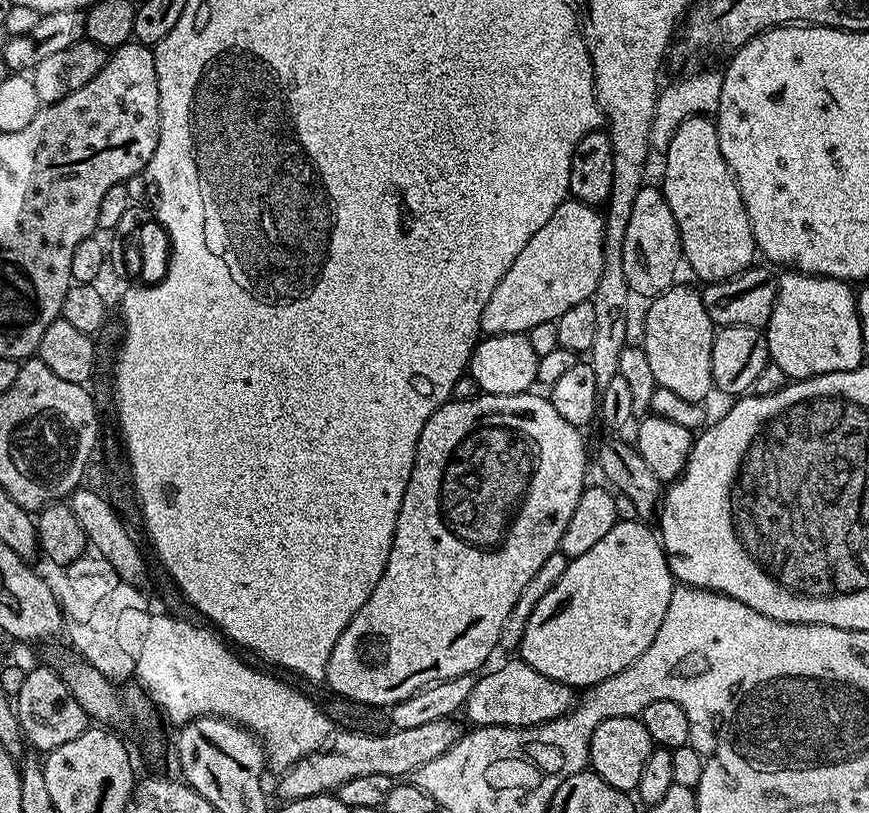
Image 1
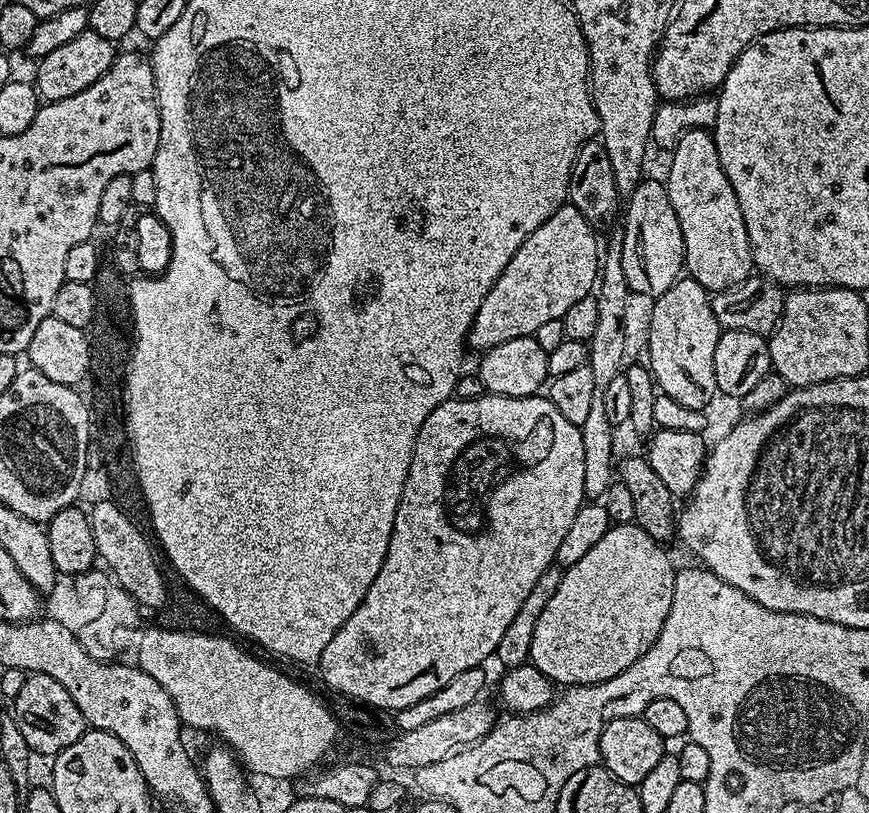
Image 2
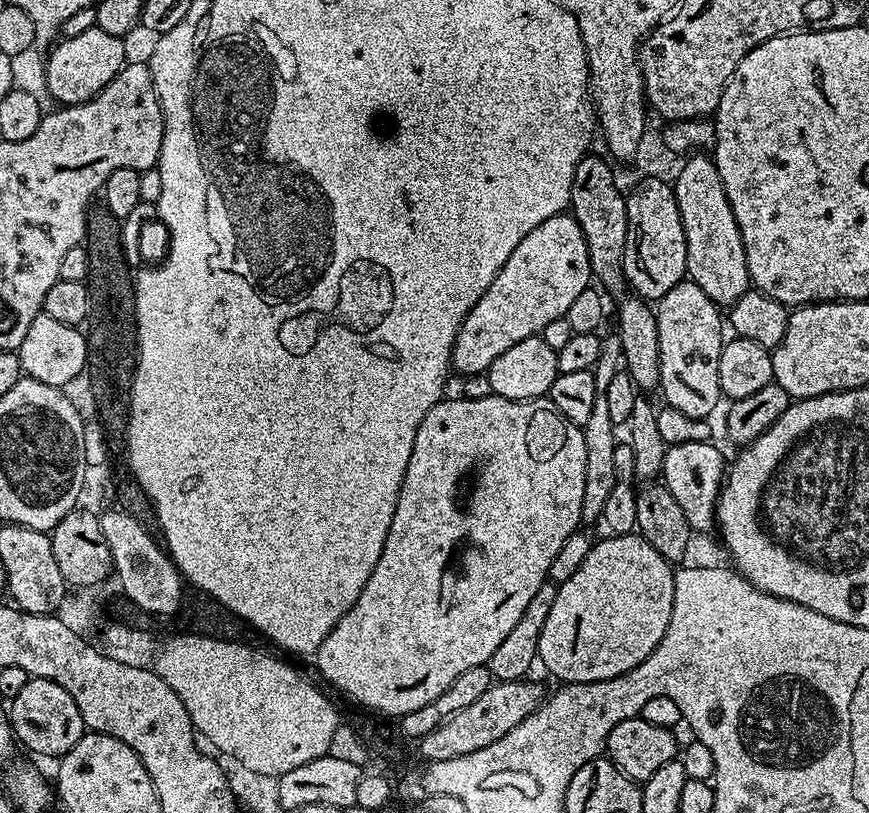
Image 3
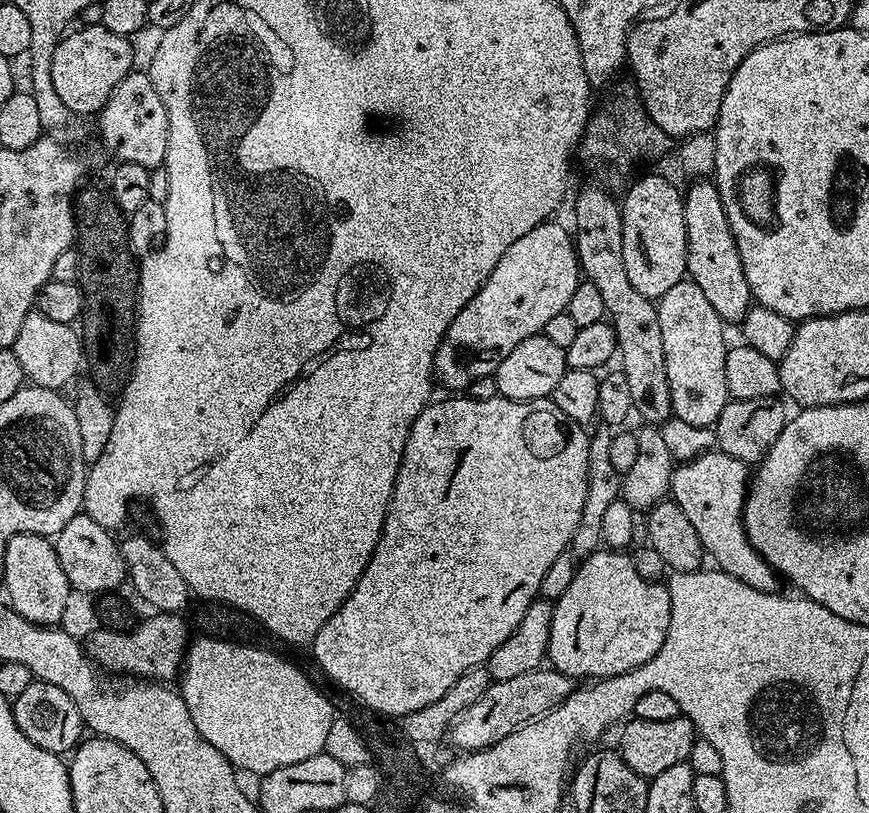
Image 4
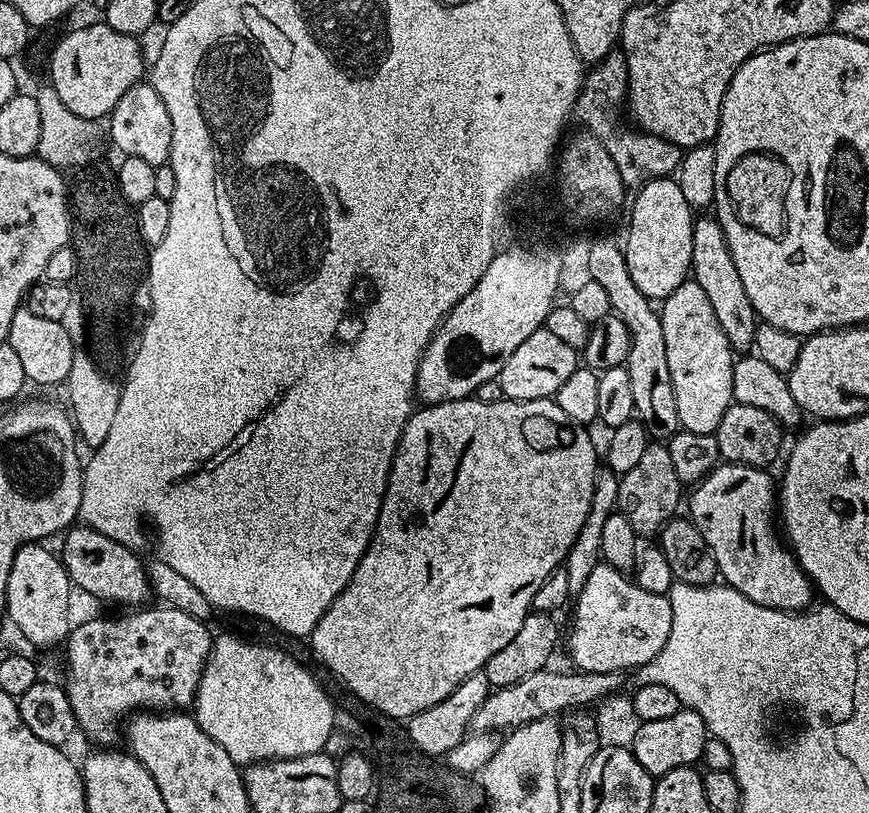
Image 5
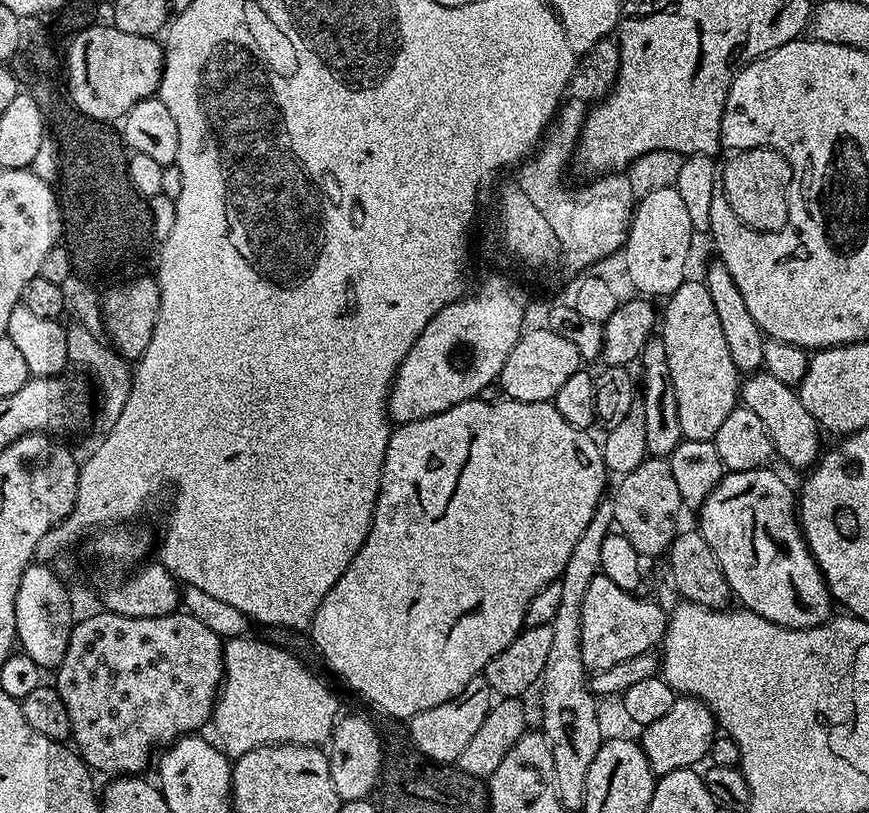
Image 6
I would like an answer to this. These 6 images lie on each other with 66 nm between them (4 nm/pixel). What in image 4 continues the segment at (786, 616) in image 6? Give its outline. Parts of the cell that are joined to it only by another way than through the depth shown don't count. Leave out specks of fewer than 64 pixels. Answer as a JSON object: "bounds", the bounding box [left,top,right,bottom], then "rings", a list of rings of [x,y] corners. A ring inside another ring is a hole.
{"bounds":[670,450,774,592],"rings":[[[713,450],[673,467],[670,496],[682,514],[690,518],[690,526],[694,526],[705,553],[716,559],[715,567],[719,571],[738,578],[738,582],[746,582],[746,586],[754,590],[771,592],[774,588],[772,568],[757,554],[744,529],[742,509],[744,499],[748,497],[749,483],[749,465],[738,458],[730,458],[730,454]]]}

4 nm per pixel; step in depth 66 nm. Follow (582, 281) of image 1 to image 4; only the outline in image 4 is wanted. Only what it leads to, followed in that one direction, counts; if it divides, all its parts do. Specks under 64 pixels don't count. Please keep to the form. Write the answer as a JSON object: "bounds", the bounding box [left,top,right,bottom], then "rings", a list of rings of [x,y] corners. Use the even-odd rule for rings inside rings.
{"bounds":[434,222,582,390],"rings":[[[556,222],[539,224],[534,230],[530,230],[530,234],[522,234],[522,238],[518,238],[514,246],[510,246],[506,254],[502,254],[498,266],[494,266],[490,278],[486,278],[478,294],[474,294],[474,298],[470,298],[470,302],[466,302],[466,306],[458,310],[458,318],[450,322],[436,351],[434,376],[439,383],[441,380],[448,388],[467,390],[471,384],[478,382],[478,378],[495,376],[500,363],[509,356],[510,350],[514,350],[514,346],[518,346],[518,342],[526,342],[526,338],[541,335],[546,322],[550,322],[554,314],[567,309],[570,294],[574,294],[582,279],[580,259],[576,257],[573,233],[569,229],[567,232],[560,224],[552,223]]]}

